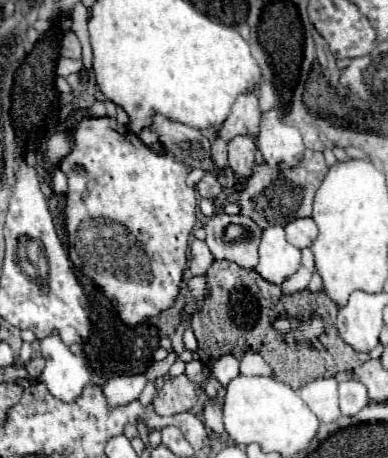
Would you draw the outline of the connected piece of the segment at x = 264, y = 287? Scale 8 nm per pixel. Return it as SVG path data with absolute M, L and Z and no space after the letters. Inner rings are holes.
M215 260L205 276L207 276L207 290L209 290L207 300L203 300L201 310L197 310L191 316L191 328L199 342L197 354L203 364L209 364L211 360L217 360L223 354L241 356L245 350L253 350L253 352L259 352L271 364L275 376L281 382L285 382L287 386L295 390L305 386L311 380L329 378L339 372L339 362L337 362L339 358L335 358L339 354L335 350L333 352L329 350L329 348L335 348L331 338L339 338L335 328L335 316L339 306L325 294L325 290L319 290L315 294L311 290L283 294L283 290L277 284L263 280L255 270L245 270L237 266L235 262L227 262L227 260L221 260L221 262ZM311 310L319 312L327 320L325 348L317 350L313 346L307 346L307 348L301 346L301 350L297 350L297 346L285 346L285 342L277 338L277 332L271 326L273 318L279 312L307 314Z

